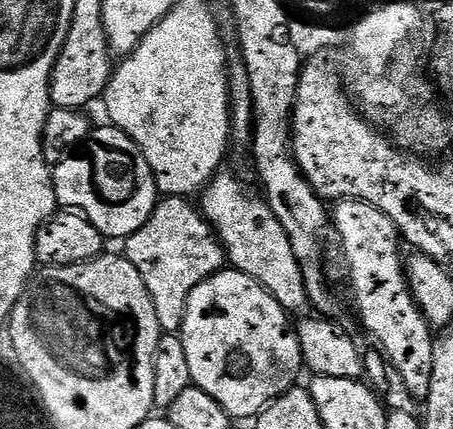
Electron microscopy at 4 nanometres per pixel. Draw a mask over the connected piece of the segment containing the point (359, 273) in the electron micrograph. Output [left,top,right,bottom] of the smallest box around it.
[331,198,434,401]

